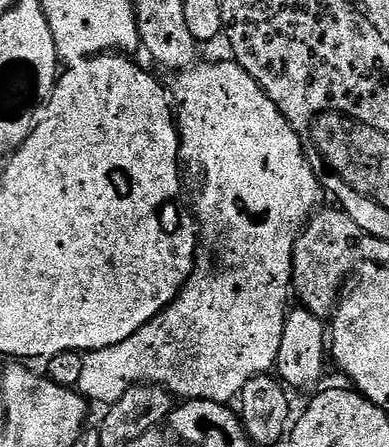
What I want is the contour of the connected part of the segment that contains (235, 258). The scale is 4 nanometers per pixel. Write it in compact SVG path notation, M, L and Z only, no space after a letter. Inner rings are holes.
M226 60L212 65L192 64L176 72L175 82L169 85L177 106L181 176L201 238L195 270L182 291L145 327L113 347L92 349L83 357L77 389L88 402L119 401L132 385L150 383L163 386L181 399L231 403L249 379L275 369L282 327L289 312L287 293L289 297L293 289L291 264L295 240L320 208L321 186L301 147L301 139L297 139L297 131L289 127L277 103L269 99L259 81L242 69L238 61Z

